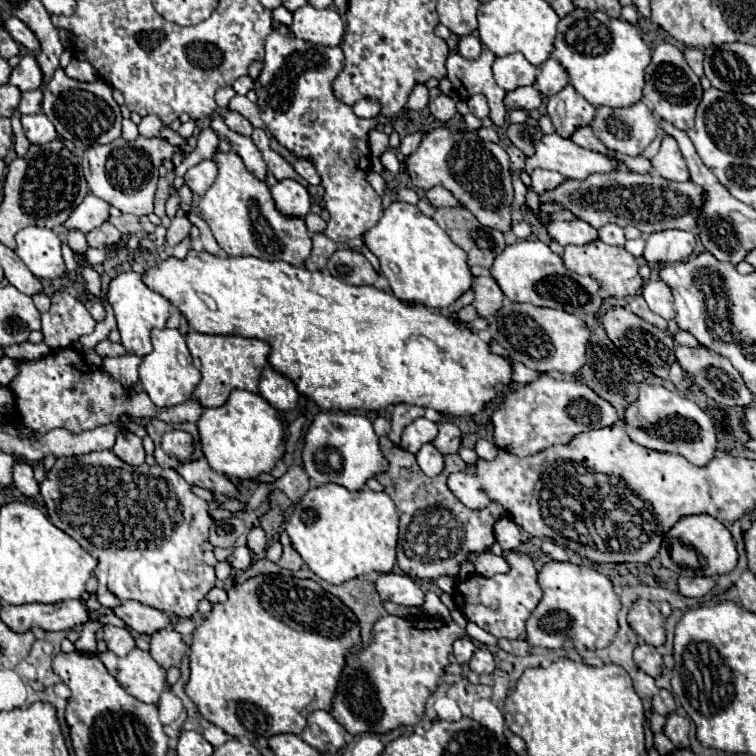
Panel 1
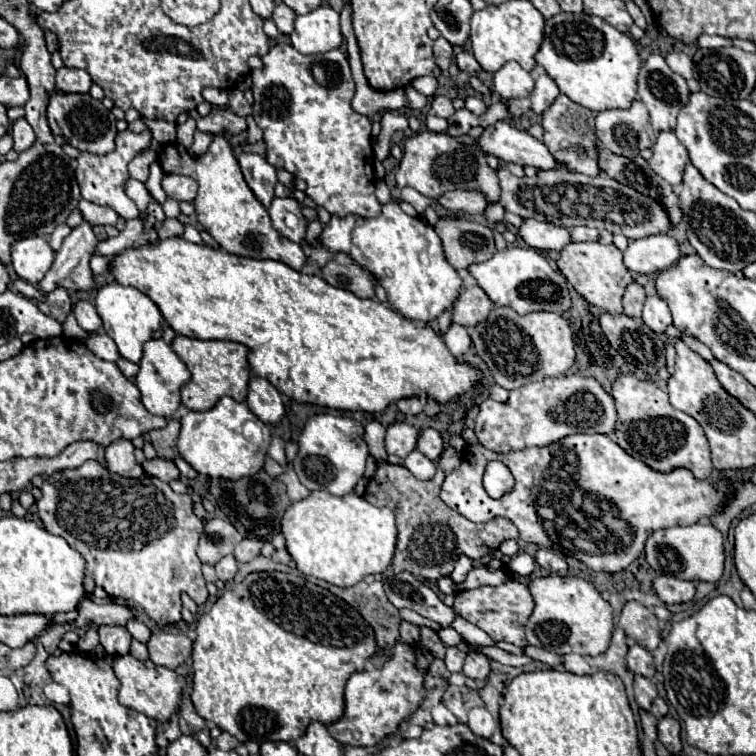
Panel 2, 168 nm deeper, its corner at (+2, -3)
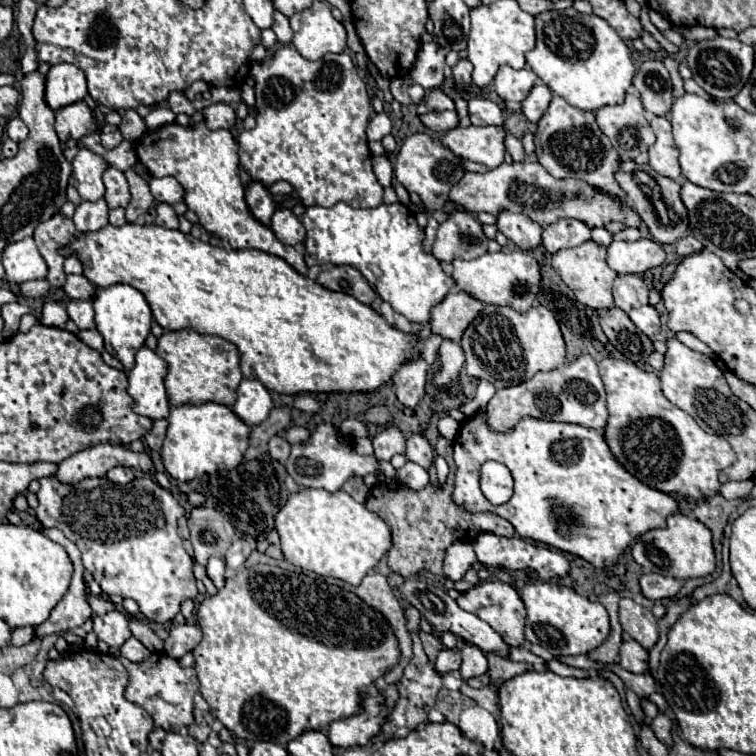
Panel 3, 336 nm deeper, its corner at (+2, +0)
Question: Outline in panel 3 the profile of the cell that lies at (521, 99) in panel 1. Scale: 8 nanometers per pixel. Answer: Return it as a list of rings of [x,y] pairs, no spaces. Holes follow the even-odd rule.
[[[442,111],[442,113],[426,113],[422,115],[422,123],[426,127],[430,127],[432,131],[438,131],[438,133],[446,133],[450,129],[456,129],[460,125],[460,117],[456,111]]]

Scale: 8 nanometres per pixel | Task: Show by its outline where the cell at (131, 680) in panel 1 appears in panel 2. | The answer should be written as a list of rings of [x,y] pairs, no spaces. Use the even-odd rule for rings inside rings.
[[[130,654],[114,658],[112,666],[114,666],[114,672],[116,672],[120,684],[122,684],[118,700],[124,706],[128,706],[128,708],[132,708],[136,712],[142,712],[142,714],[146,714],[146,716],[150,716],[150,718],[154,718],[158,722],[168,722],[172,718],[172,714],[176,714],[180,710],[178,702],[180,702],[180,696],[182,696],[182,688],[186,684],[184,676],[178,676],[170,668],[158,666],[152,660],[140,662]]]

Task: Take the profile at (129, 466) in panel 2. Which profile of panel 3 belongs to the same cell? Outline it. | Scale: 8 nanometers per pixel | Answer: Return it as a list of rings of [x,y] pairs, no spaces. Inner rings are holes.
[[[114,467],[114,469],[110,469],[110,471],[106,473],[106,477],[108,477],[110,481],[114,481],[114,483],[126,485],[126,483],[130,483],[130,481],[134,479],[134,471],[128,469],[128,467]]]

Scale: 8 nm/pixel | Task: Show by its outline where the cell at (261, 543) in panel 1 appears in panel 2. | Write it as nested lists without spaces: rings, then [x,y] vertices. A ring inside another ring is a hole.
[[[244,538],[236,548],[234,548],[234,558],[244,564],[244,562],[250,562],[254,560],[258,554],[260,554],[260,548],[262,548],[262,542],[260,540],[248,540]]]

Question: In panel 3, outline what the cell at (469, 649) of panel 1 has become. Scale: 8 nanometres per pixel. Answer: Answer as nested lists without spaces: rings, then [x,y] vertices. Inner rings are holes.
[[[442,649],[436,657],[436,663],[434,663],[434,669],[438,673],[450,673],[450,671],[458,671],[462,665],[462,659],[460,659],[460,653],[458,651],[452,651],[452,649]]]

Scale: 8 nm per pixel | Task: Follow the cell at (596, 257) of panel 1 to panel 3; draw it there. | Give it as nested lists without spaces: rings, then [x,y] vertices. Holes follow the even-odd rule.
[[[586,241],[578,247],[558,251],[558,255],[552,257],[552,267],[558,271],[562,281],[574,291],[576,299],[592,309],[612,309],[614,299],[612,299],[612,283],[618,277],[614,269],[606,263],[606,247],[594,241]]]

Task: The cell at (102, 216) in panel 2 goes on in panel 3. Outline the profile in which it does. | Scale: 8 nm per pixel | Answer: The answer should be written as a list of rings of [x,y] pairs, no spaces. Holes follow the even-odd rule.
[[[110,165],[102,179],[104,179],[104,183],[110,183],[110,187],[106,187],[106,197],[104,197],[108,207],[110,209],[126,207],[130,201],[130,191],[128,191],[128,181],[126,181],[124,173]]]

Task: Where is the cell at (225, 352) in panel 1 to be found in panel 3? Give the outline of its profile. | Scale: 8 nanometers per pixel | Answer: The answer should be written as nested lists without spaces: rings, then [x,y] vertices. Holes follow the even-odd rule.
[[[192,329],[166,331],[158,339],[156,353],[168,361],[168,375],[164,381],[172,405],[200,405],[212,401],[232,407],[236,403],[236,389],[242,381],[242,371],[240,351],[234,343],[222,337],[196,333]]]

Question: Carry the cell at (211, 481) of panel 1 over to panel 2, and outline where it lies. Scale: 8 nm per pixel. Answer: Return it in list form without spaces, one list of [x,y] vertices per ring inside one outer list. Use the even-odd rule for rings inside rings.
[[[154,458],[154,460],[144,460],[144,464],[140,464],[142,470],[148,474],[148,476],[154,476],[162,482],[170,482],[174,478],[180,478],[180,472],[178,468],[170,462],[170,460],[162,460],[162,458]]]

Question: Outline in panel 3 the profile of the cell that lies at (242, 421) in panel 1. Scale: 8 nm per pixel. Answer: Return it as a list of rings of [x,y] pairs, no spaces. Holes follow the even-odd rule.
[[[220,403],[170,407],[168,431],[162,445],[162,463],[176,481],[190,481],[200,475],[230,471],[244,461],[252,427],[230,407]]]

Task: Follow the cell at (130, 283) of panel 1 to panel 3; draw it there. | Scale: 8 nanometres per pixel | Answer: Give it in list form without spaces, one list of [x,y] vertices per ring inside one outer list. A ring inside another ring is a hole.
[[[112,285],[106,289],[98,289],[92,303],[96,311],[96,329],[104,337],[106,351],[112,357],[118,357],[126,369],[132,369],[134,355],[150,335],[150,325],[154,321],[150,305],[146,303],[144,295],[130,285]]]

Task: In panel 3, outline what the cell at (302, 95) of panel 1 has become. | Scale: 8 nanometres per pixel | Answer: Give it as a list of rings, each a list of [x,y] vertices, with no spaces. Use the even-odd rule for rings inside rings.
[[[282,45],[264,61],[252,63],[250,77],[254,79],[256,91],[256,127],[240,133],[238,155],[254,181],[262,181],[266,185],[288,181],[298,191],[306,207],[332,207],[338,201],[352,207],[378,207],[382,203],[384,189],[372,171],[372,155],[366,139],[372,105],[366,83],[360,79],[348,53],[330,53],[318,61],[308,61],[292,45]]]

